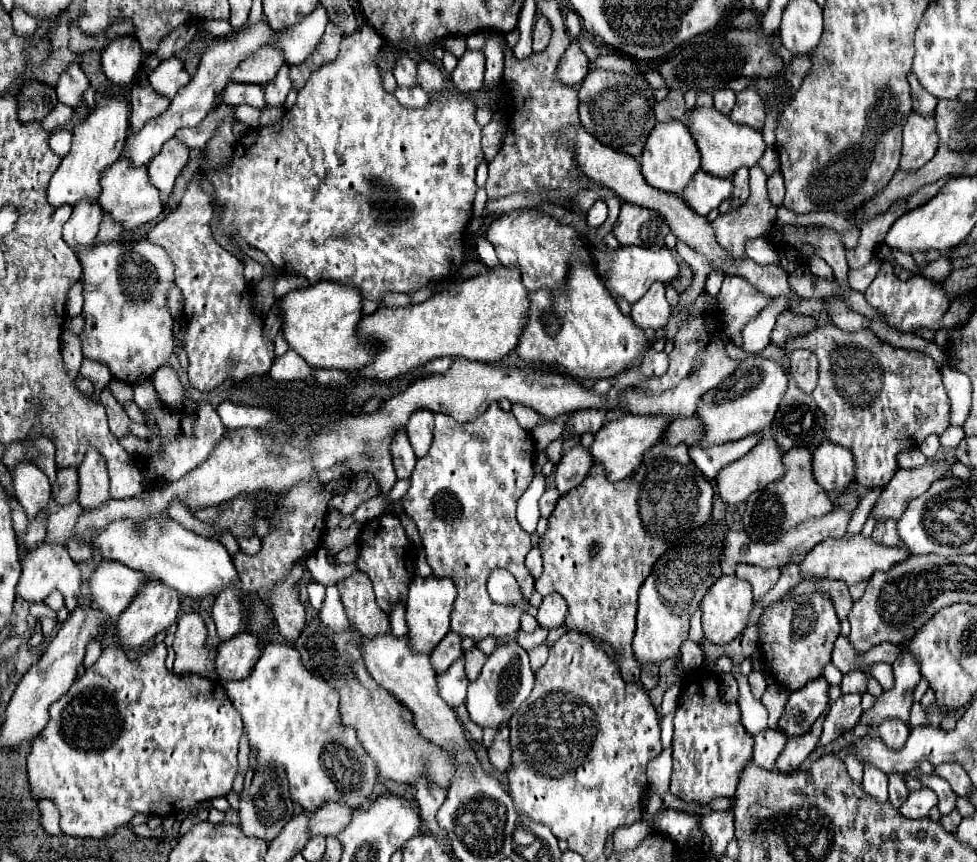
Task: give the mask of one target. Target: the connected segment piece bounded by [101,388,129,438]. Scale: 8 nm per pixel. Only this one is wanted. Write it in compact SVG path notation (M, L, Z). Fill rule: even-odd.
M103 388L101 390L101 404L107 408L107 416L109 416L109 428L113 432L115 438L123 438L127 436L127 424L129 424L129 418L123 410L123 406L115 400L115 396L111 394L109 388Z

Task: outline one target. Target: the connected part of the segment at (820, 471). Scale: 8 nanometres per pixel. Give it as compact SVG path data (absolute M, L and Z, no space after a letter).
M829 440L813 450L813 474L827 494L843 494L853 486L853 454Z

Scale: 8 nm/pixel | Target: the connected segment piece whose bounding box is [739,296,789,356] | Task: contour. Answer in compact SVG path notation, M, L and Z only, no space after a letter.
M777 296L769 302L767 308L763 308L759 312L759 316L755 320L745 324L743 334L741 334L743 344L739 348L747 356L761 354L765 350L765 346L769 346L769 336L771 336L771 330L775 326L775 320L783 310L787 310L787 306L789 306L789 298L787 296Z

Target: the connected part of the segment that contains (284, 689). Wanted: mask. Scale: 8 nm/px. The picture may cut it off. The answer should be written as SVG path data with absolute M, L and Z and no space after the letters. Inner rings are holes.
M271 642L263 648L261 656L255 664L250 676L241 681L222 682L233 706L239 710L243 718L243 726L247 730L247 738L251 748L257 750L257 770L261 770L265 764L281 764L285 766L287 778L289 778L289 790L293 802L299 802L305 810L321 808L327 800L333 802L345 802L349 806L365 806L367 796L371 794L377 772L373 760L369 760L363 752L363 748L355 740L355 730L341 726L339 720L339 694L329 684L325 684L321 678L311 676L309 670L303 668L299 654L295 648ZM359 772L357 786L353 784L353 776Z

